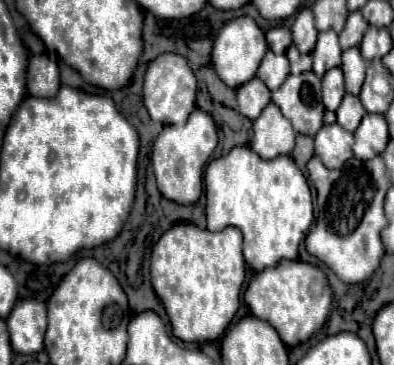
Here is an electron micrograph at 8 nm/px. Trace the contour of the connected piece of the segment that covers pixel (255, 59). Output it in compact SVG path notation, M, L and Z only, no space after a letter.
M241 16L241 18L235 18L235 20L229 20L217 34L215 42L213 42L213 54L211 54L211 64L217 72L217 76L229 86L229 88L237 88L245 82L249 82L263 56L267 52L267 42L265 42L265 34L263 30L255 24L253 18L249 16Z

